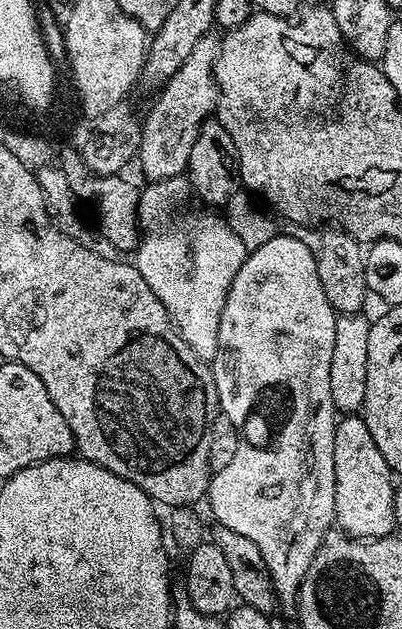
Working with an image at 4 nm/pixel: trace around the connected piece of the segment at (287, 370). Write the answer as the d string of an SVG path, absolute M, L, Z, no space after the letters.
M278 232L271 240L267 240L267 244L263 244L259 248L248 251L245 255L245 263L239 268L239 272L235 272L235 280L231 280L231 288L227 292L227 300L223 304L223 312L219 320L219 340L217 341L217 355L211 359L211 369L213 371L213 379L215 380L215 388L217 389L217 401L219 403L220 413L226 414L231 421L233 427L237 429L239 435L237 440L237 451L231 460L231 464L227 464L227 468L216 471L209 480L209 493L207 495L207 503L213 509L216 525L231 528L231 532L239 532L239 536L247 536L247 540L255 543L255 548L259 548L259 556L263 556L263 564L267 568L269 578L273 581L273 587L277 593L277 601L282 607L296 607L297 593L301 591L301 581L307 576L307 568L311 568L311 560L315 560L315 552L323 544L326 534L330 533L335 526L335 428L339 421L339 411L333 407L331 400L331 356L335 348L335 324L338 320L337 311L331 308L331 304L327 300L327 295L323 293L323 284L319 280L319 268L317 267L317 256L314 247L303 244L303 240L299 240L292 233Z

